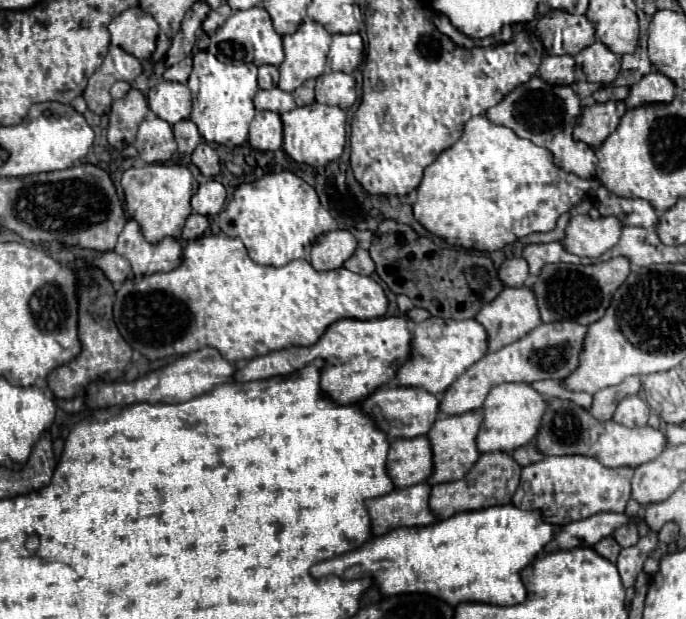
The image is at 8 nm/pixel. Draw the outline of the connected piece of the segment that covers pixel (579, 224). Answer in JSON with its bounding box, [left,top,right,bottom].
[559,215,621,257]

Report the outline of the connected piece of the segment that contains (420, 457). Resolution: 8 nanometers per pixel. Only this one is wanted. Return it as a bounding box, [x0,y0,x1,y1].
[387,437,433,487]

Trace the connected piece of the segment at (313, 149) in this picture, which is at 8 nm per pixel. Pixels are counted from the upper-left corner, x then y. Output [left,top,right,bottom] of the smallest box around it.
[281,103,345,167]

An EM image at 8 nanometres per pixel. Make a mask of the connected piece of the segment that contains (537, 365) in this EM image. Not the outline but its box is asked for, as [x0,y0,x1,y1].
[439,321,587,415]

